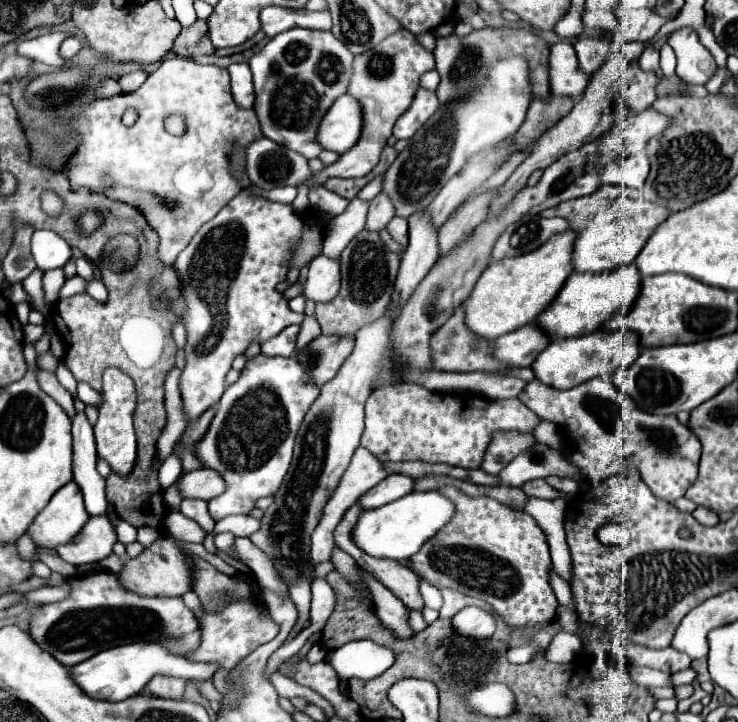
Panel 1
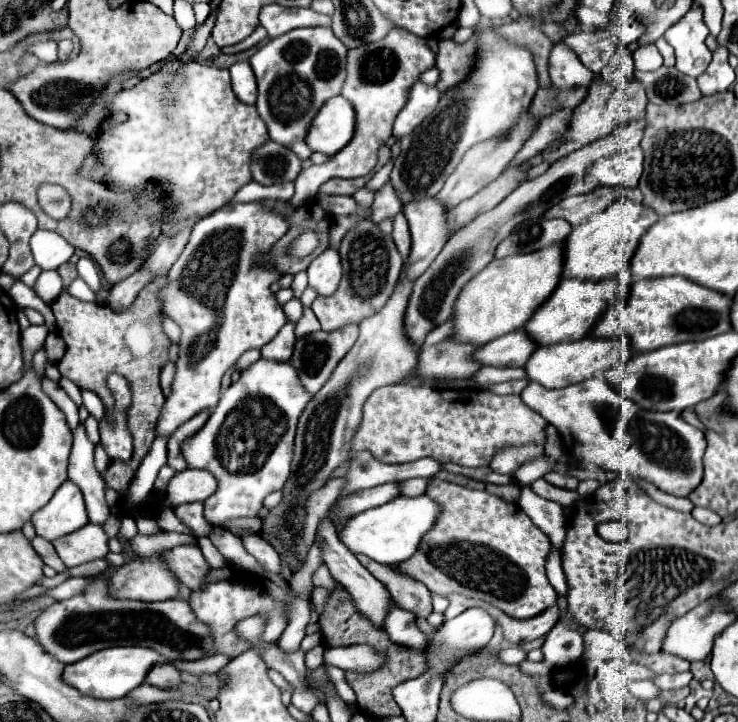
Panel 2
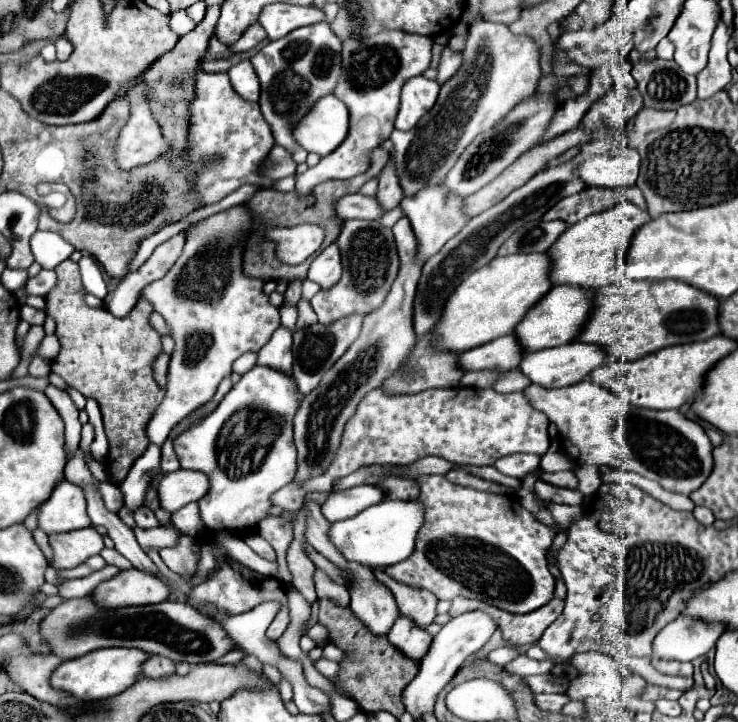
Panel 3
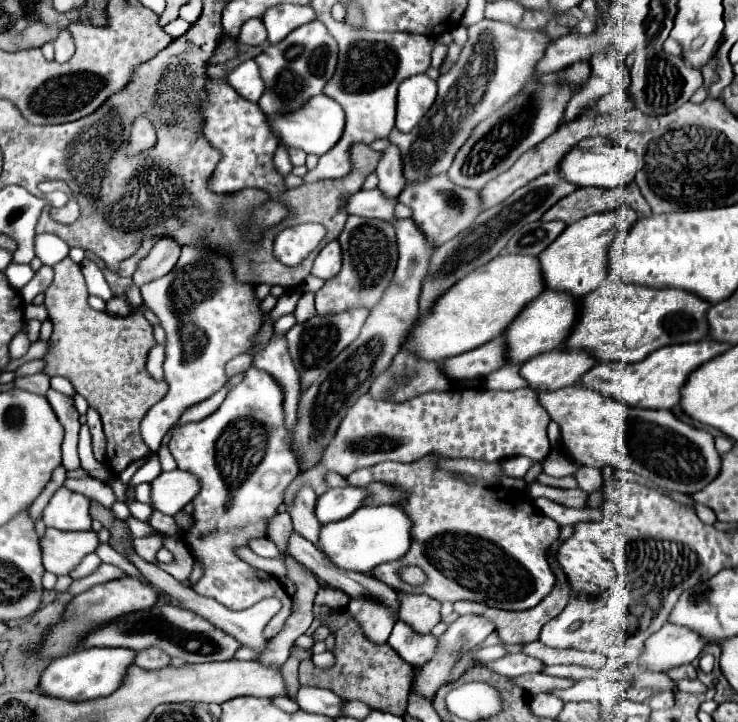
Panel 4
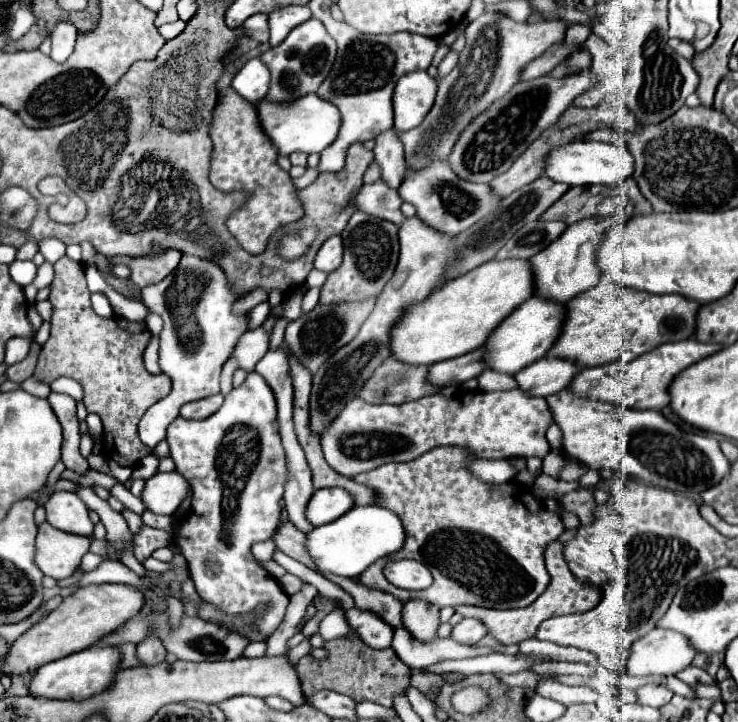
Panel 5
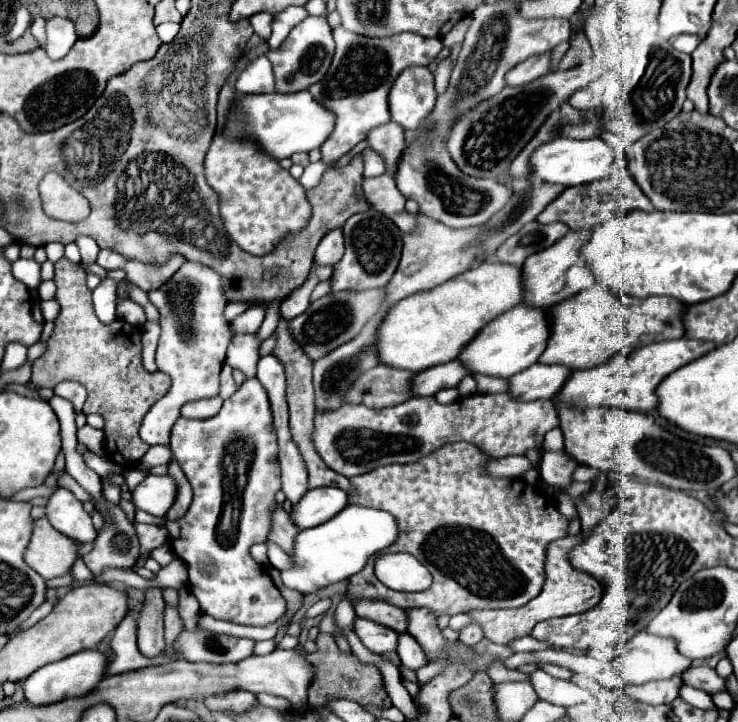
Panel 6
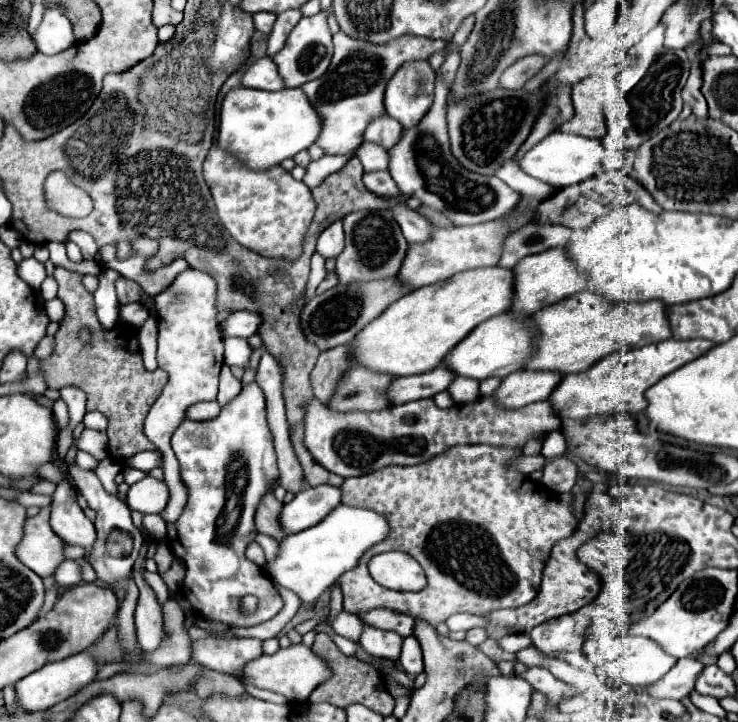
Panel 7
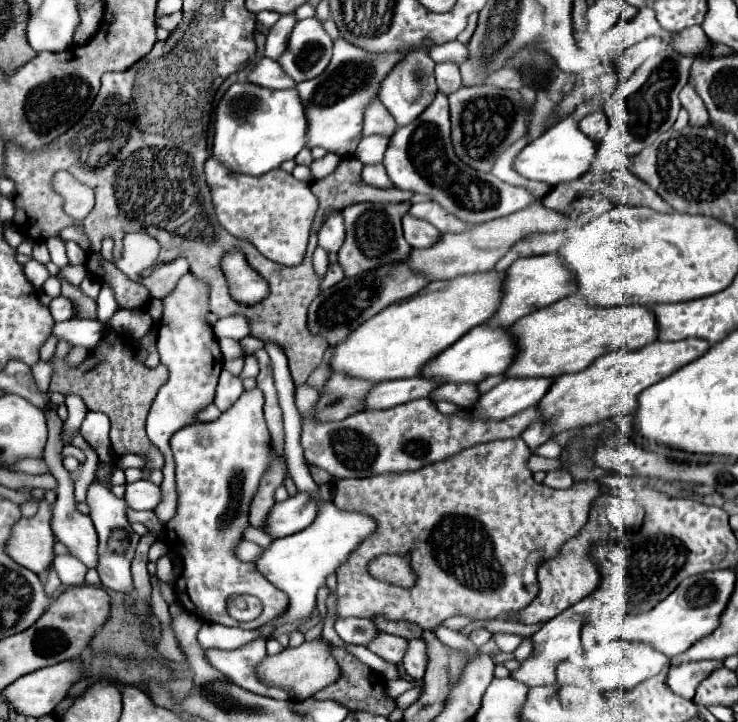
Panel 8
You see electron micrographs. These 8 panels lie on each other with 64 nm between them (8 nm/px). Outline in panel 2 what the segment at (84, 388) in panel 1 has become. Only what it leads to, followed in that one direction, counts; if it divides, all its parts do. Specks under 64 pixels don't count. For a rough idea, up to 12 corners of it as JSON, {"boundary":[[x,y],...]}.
{"boundary":[[82,390],[82,402],[92,416],[104,414],[104,402],[96,392]]}

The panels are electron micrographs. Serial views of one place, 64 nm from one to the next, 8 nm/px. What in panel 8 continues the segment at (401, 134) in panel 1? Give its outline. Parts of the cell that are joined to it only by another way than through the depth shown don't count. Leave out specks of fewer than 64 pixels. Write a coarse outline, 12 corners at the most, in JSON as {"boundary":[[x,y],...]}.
{"boundary":[[412,52],[386,76],[380,102],[398,126],[416,120],[438,88],[434,62]]}

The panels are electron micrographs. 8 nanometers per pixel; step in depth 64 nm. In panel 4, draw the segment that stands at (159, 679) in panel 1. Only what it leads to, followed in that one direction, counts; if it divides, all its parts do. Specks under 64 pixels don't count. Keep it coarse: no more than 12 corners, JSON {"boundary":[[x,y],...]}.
{"boundary":[[158,648],[138,652],[136,666],[142,670],[162,670],[170,658]]}

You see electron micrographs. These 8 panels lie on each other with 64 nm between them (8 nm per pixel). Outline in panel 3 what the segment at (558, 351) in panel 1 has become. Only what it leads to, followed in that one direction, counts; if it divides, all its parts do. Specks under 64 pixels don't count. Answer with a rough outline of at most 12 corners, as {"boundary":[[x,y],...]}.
{"boundary":[[570,342],[528,352],[534,384],[564,388],[606,362],[600,346]]}

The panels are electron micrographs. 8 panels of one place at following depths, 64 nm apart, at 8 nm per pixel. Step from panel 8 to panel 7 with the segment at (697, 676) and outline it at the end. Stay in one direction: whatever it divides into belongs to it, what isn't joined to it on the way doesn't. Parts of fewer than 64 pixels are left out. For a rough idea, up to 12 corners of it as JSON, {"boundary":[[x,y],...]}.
{"boundary":[[682,658],[672,672],[646,694],[654,698],[686,698],[694,690],[694,678],[704,666]]}

